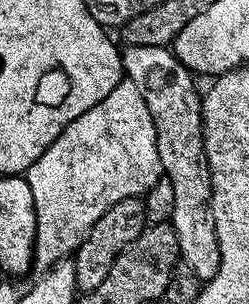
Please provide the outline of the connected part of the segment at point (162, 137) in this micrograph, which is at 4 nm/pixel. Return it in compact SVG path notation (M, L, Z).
M125 46L124 74L142 93L146 109L154 121L160 171L174 185L174 213L171 217L174 233L178 233L178 249L183 266L192 270L202 281L218 273L220 250L218 233L212 216L212 178L204 148L202 121L202 91L196 88L193 72L178 61L175 50L168 47Z

